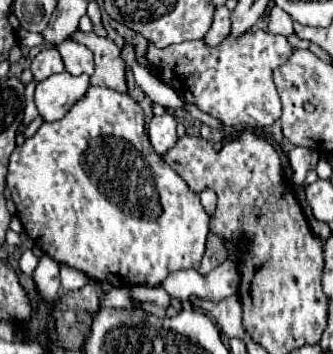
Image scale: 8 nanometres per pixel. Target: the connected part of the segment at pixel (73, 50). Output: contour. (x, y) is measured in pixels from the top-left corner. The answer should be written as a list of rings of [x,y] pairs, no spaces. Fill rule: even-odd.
[[[69,39],[61,45],[57,45],[63,63],[65,63],[65,71],[69,71],[71,75],[81,75],[93,73],[93,53],[89,53],[89,49],[85,45],[79,45],[77,41]]]

